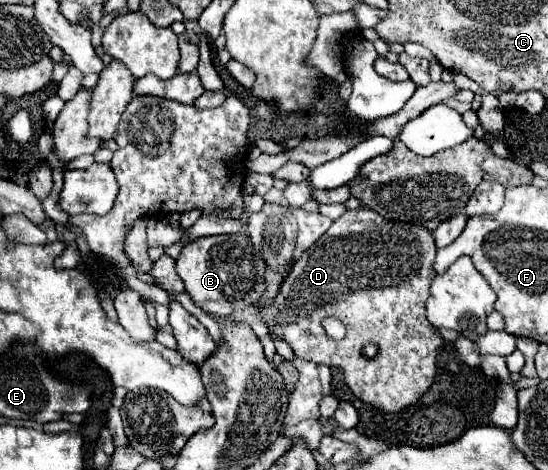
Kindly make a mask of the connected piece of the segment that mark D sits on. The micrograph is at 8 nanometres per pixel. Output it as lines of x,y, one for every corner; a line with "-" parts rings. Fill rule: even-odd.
367,207
347,211
301,255
283,279
277,297
259,309
259,317
267,323
269,333
283,339
299,359
343,369
345,381
357,399
373,405
373,409
381,413
401,413
433,383
435,355
443,345
441,337
425,317
425,301
429,299
429,285
433,279
431,273
435,273
435,251
437,247
431,231
419,225
387,221
-
325,317
337,317
343,321
347,329
345,339
335,341
325,333
321,325
-
363,343
373,343
379,353
373,359
365,359
361,355

